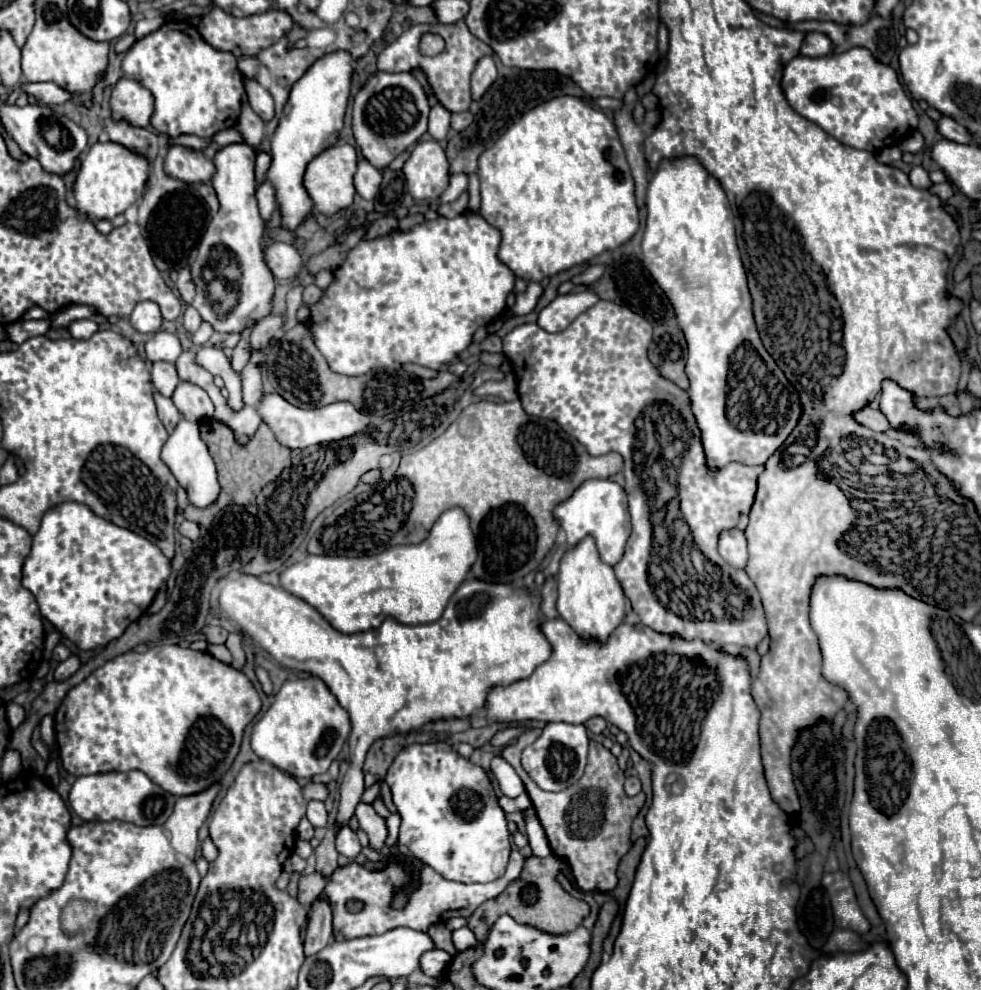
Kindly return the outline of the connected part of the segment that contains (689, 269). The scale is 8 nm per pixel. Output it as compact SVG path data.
M691 156L665 160L651 176L647 188L647 226L643 234L643 264L667 294L679 328L689 346L685 374L689 378L691 410L701 430L701 444L711 474L731 462L765 464L785 442L801 414L797 390L789 386L781 368L763 346L757 346L759 330L753 318L753 300L747 288L747 274L739 256L733 214L719 182Z

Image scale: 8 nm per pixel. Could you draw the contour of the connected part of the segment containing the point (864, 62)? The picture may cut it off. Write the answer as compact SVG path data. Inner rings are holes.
M865 48L825 58L797 56L785 66L781 88L795 112L853 148L879 152L881 148L897 146L907 134L917 130L917 112L899 84L895 70L875 62Z

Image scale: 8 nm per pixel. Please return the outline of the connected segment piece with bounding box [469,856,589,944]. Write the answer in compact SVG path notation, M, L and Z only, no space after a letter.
M531 856L525 860L525 870L521 872L521 876L505 890L501 892L497 898L483 902L471 916L469 916L469 928L473 930L475 938L479 944L485 944L489 930L493 928L495 920L501 914L509 914L515 922L519 924L527 924L533 926L541 932L547 934L569 934L573 932L583 918L589 914L589 906L583 900L573 898L571 894L567 894L561 884L555 880L555 876L559 874L559 860L555 856L547 856L547 858L537 858Z

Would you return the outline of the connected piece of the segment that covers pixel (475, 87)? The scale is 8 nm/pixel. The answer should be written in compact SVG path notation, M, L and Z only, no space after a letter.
M487 54L487 56L483 56L477 62L477 66L473 70L473 76L471 76L471 92L473 92L473 98L479 100L485 94L485 90L495 82L495 78L497 78L495 60L493 60L493 56Z

